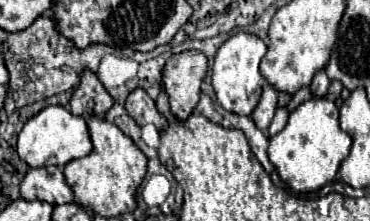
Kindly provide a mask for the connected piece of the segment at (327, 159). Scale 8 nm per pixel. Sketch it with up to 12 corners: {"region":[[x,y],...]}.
{"region":[[310,98],[270,138],[294,192],[336,178],[352,136],[330,98]]}

